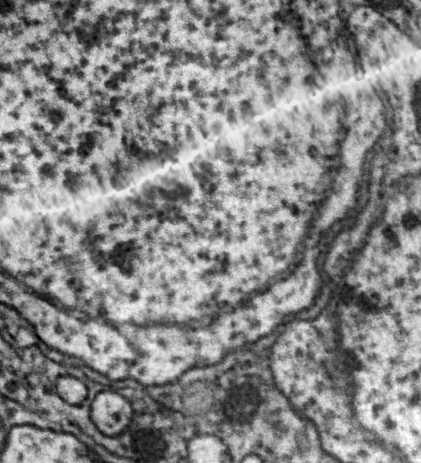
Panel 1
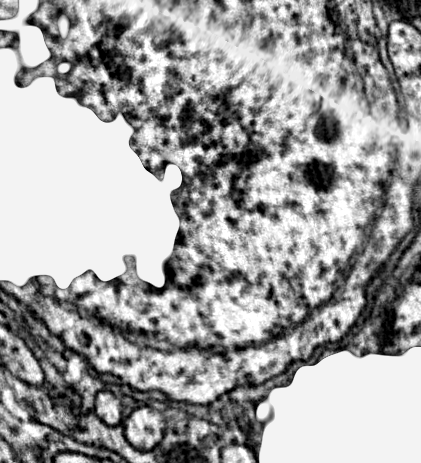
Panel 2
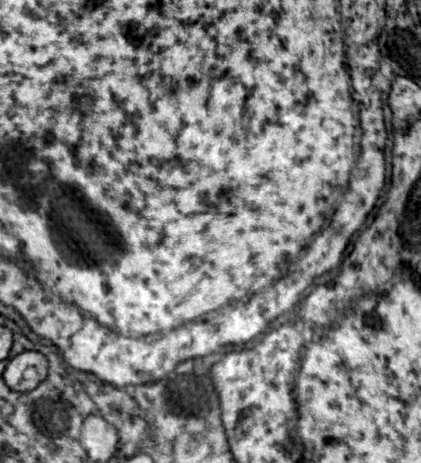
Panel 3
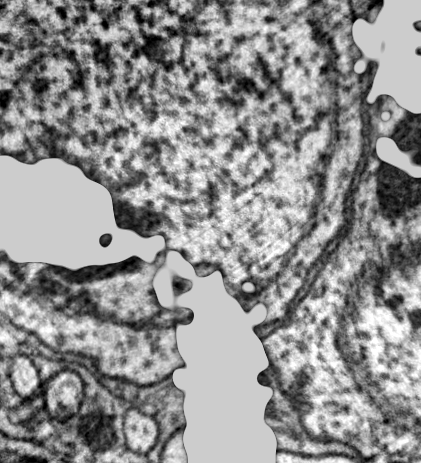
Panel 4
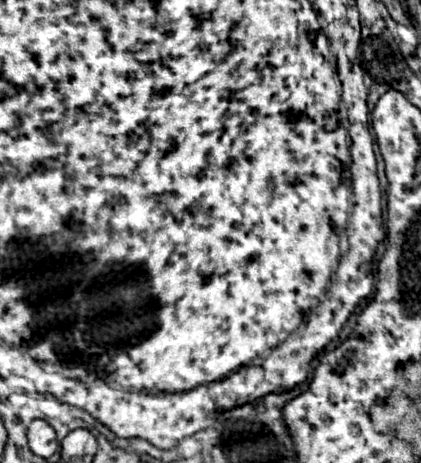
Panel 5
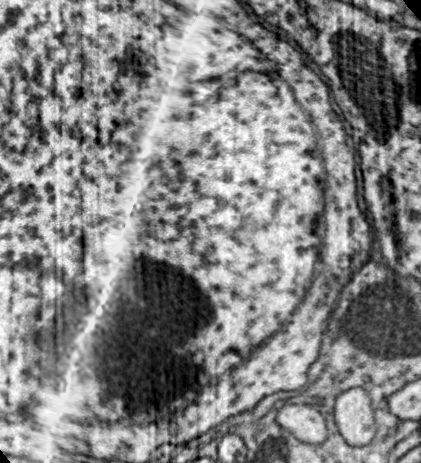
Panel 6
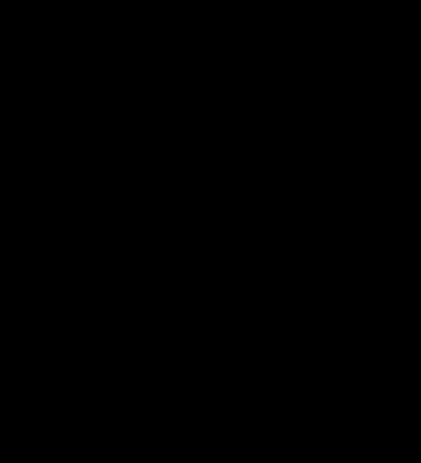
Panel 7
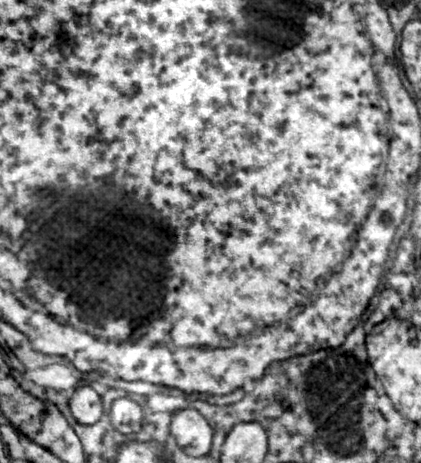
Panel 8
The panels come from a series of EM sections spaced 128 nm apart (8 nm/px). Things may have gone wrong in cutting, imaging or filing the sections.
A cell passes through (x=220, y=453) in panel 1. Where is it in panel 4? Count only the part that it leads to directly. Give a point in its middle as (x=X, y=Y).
(x=141, y=434)

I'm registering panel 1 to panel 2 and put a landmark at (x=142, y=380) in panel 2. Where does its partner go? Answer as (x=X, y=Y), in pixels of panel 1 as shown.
(x=106, y=363)

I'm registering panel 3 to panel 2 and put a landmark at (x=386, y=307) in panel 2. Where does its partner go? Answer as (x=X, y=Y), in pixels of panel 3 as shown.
(x=302, y=320)

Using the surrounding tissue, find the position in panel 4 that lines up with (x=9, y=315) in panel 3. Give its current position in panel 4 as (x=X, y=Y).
(x=20, y=339)

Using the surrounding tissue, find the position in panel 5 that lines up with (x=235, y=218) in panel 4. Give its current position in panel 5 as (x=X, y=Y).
(x=246, y=271)

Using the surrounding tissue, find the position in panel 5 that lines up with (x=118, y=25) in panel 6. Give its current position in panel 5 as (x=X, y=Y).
(x=286, y=46)

